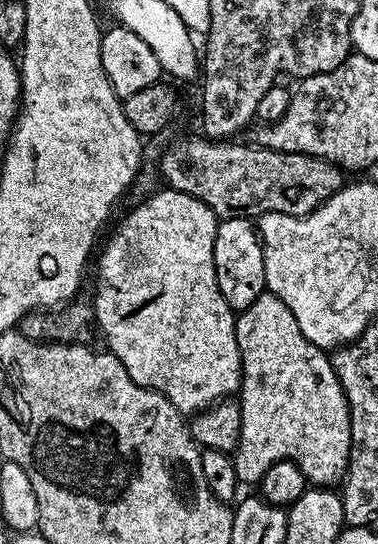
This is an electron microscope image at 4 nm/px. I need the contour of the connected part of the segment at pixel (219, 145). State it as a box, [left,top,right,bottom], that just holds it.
[160,137,344,220]

